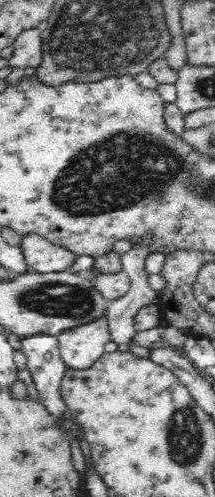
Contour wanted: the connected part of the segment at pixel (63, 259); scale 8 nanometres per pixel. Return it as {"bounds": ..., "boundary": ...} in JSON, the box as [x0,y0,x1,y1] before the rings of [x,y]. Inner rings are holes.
{"bounds":[20,235,77,273],"boundary":[[[27,235],[20,246],[27,269],[53,273],[68,271],[77,258],[64,246],[53,244],[37,235]]]}

